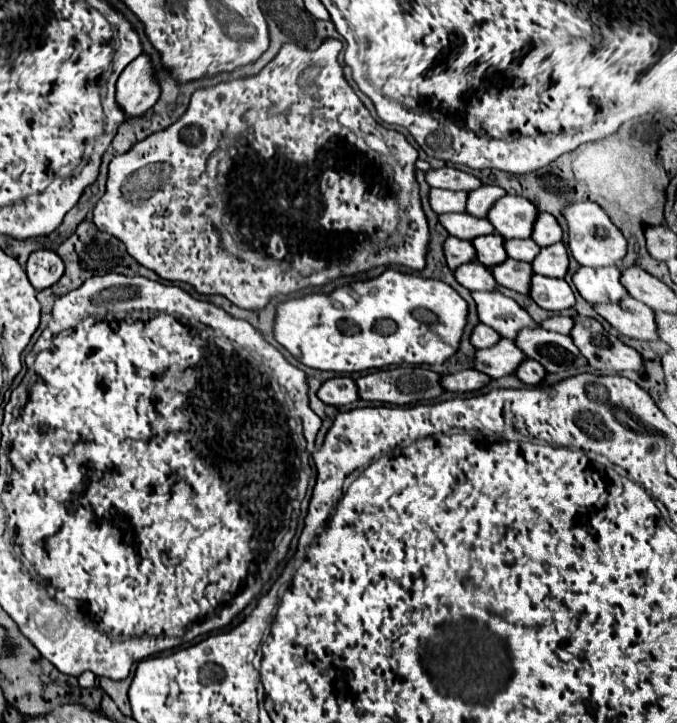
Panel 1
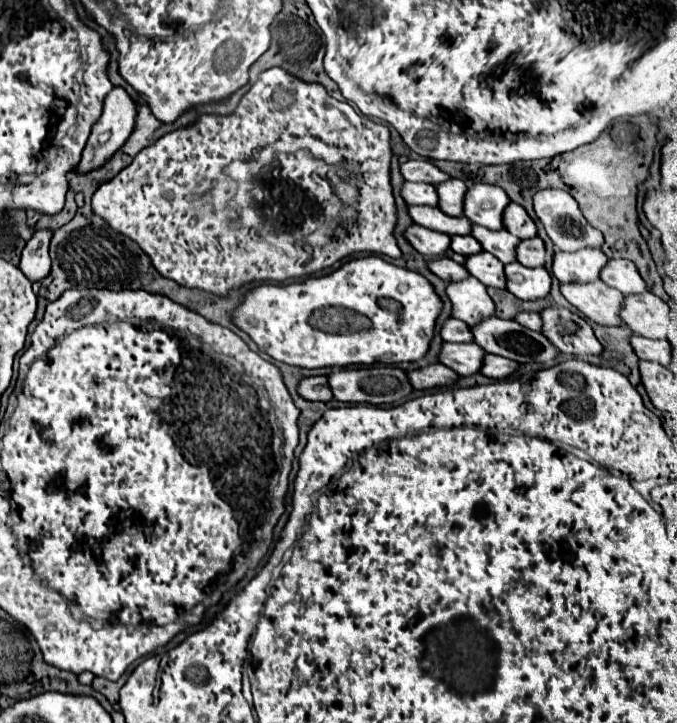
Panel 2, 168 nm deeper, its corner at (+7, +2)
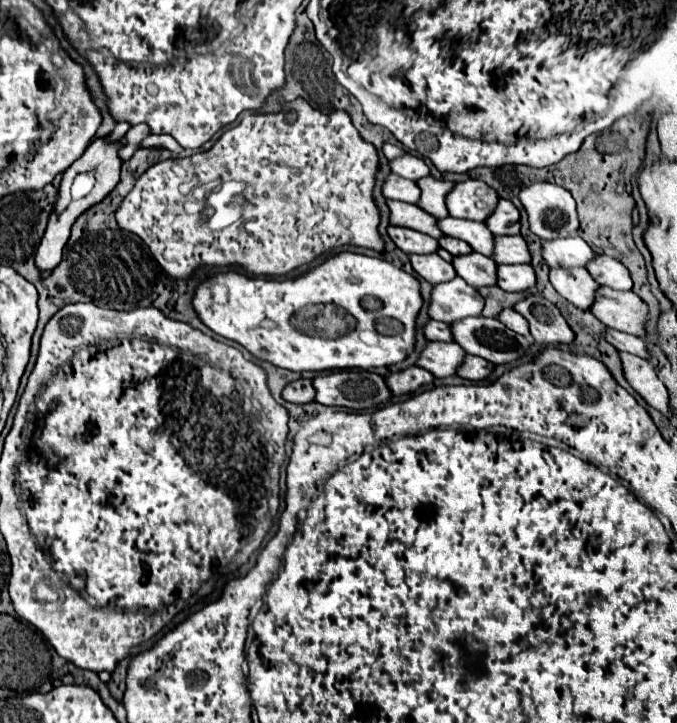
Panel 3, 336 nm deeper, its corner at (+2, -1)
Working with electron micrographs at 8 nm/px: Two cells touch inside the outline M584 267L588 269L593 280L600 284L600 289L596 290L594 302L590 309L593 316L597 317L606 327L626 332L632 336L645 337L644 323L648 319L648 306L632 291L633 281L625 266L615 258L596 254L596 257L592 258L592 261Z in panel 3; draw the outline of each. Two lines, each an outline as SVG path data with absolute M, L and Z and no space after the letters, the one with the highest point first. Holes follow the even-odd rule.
M596 254L596 257L584 267L600 286L607 286L613 290L632 291L633 281L629 271L615 258Z
M600 286L590 312L606 327L632 336L646 336L644 323L648 319L648 306L633 291Z

